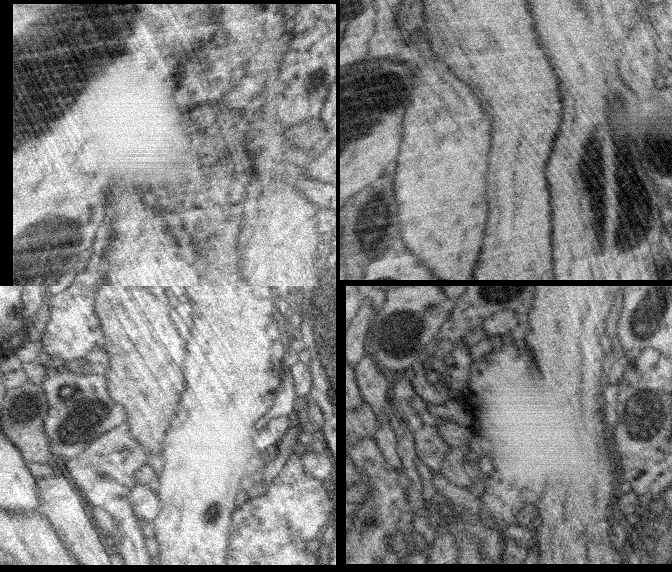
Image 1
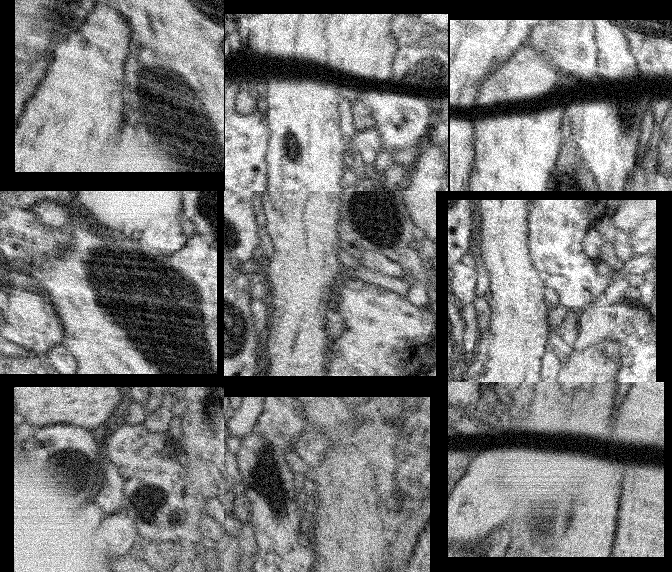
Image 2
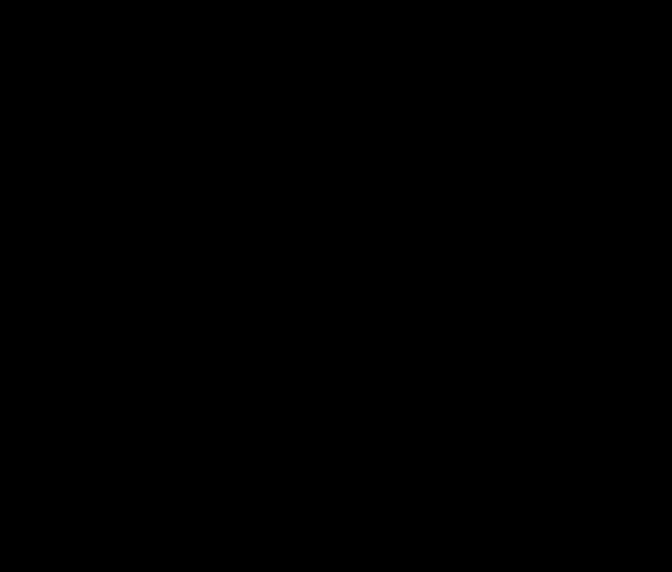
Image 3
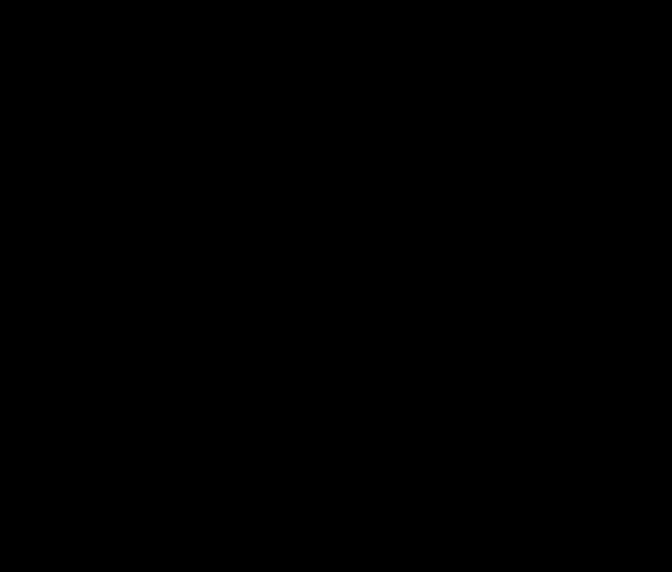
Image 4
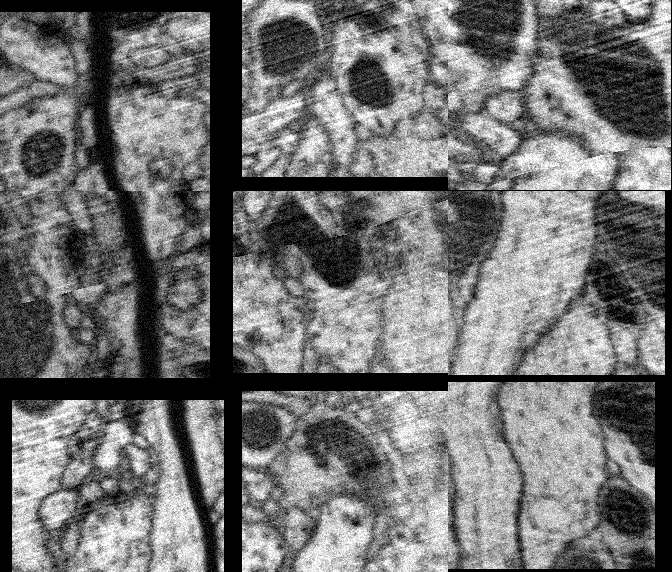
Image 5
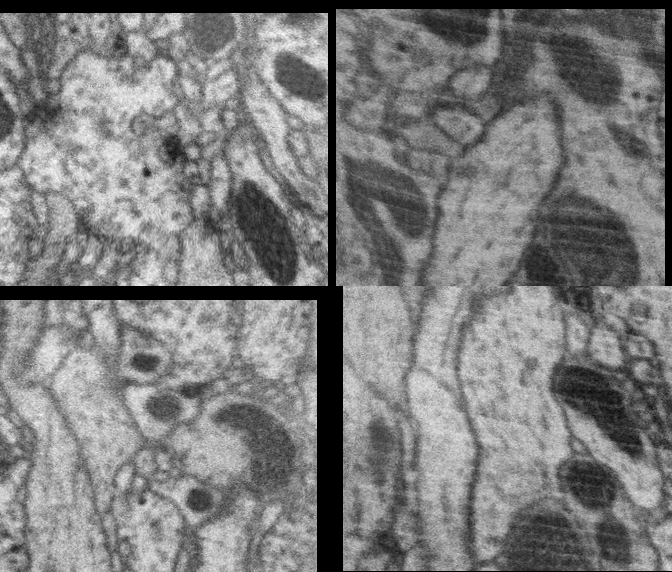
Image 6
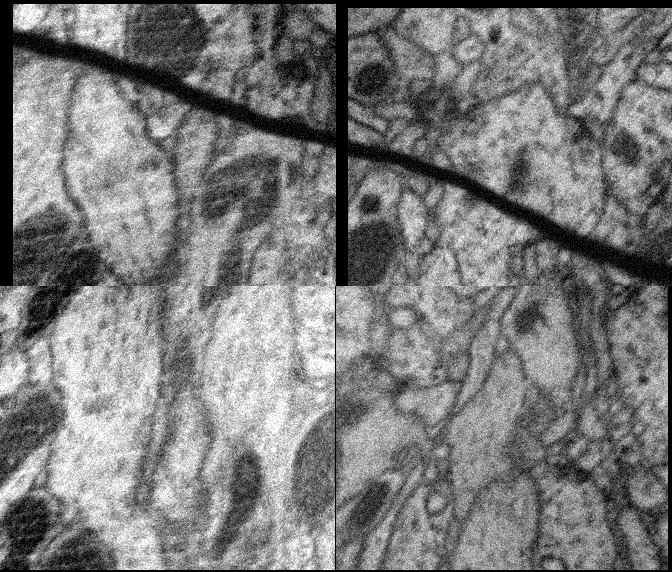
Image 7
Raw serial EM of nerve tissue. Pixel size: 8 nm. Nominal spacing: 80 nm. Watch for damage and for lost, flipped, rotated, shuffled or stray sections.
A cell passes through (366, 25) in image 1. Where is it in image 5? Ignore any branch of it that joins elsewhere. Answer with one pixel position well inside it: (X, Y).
(657, 355)

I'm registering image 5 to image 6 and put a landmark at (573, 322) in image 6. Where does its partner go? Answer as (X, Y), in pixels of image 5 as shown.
(626, 340)

